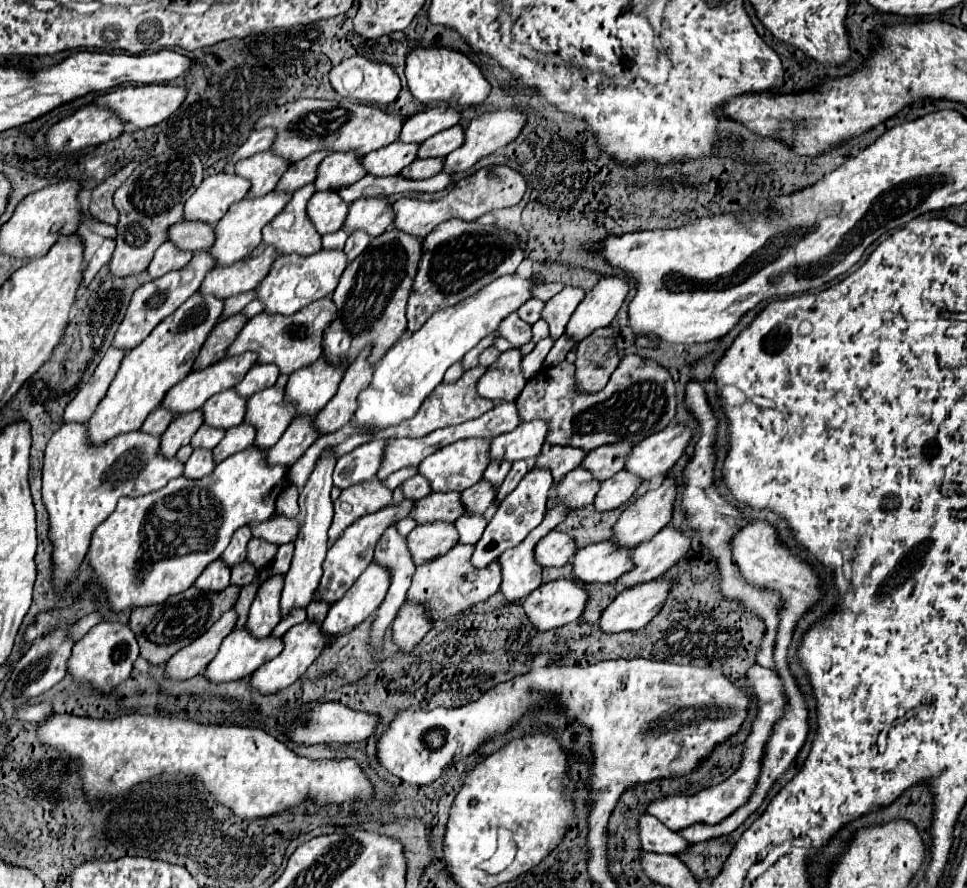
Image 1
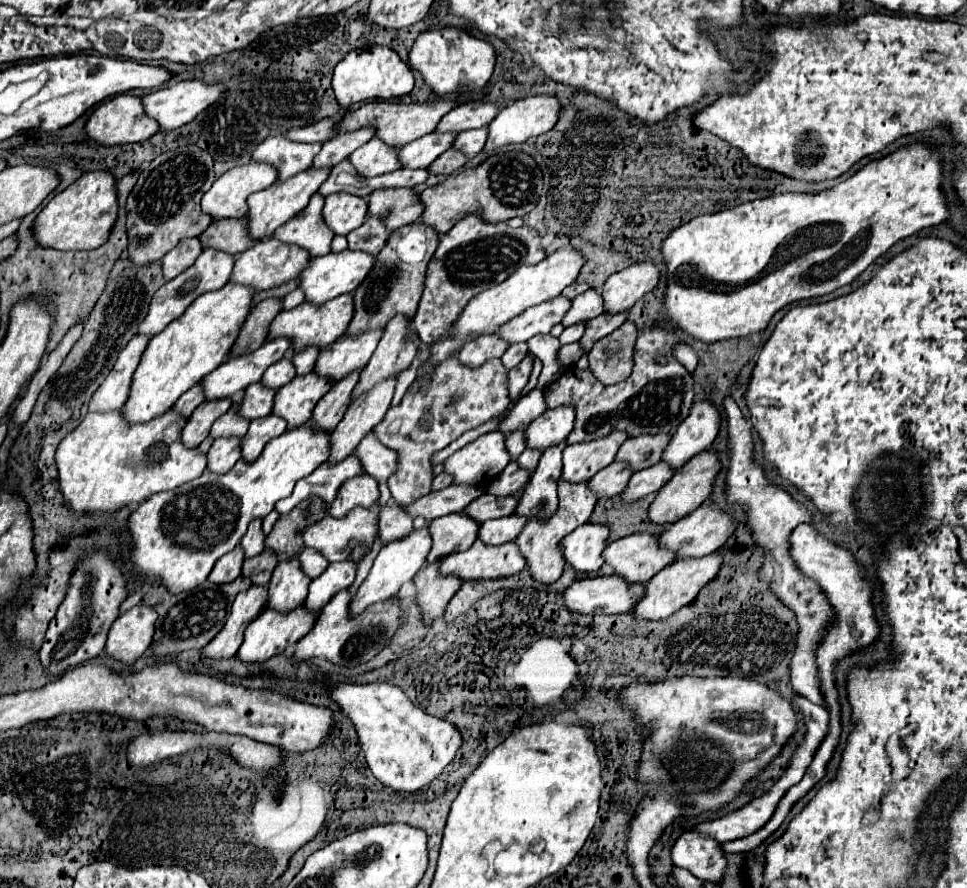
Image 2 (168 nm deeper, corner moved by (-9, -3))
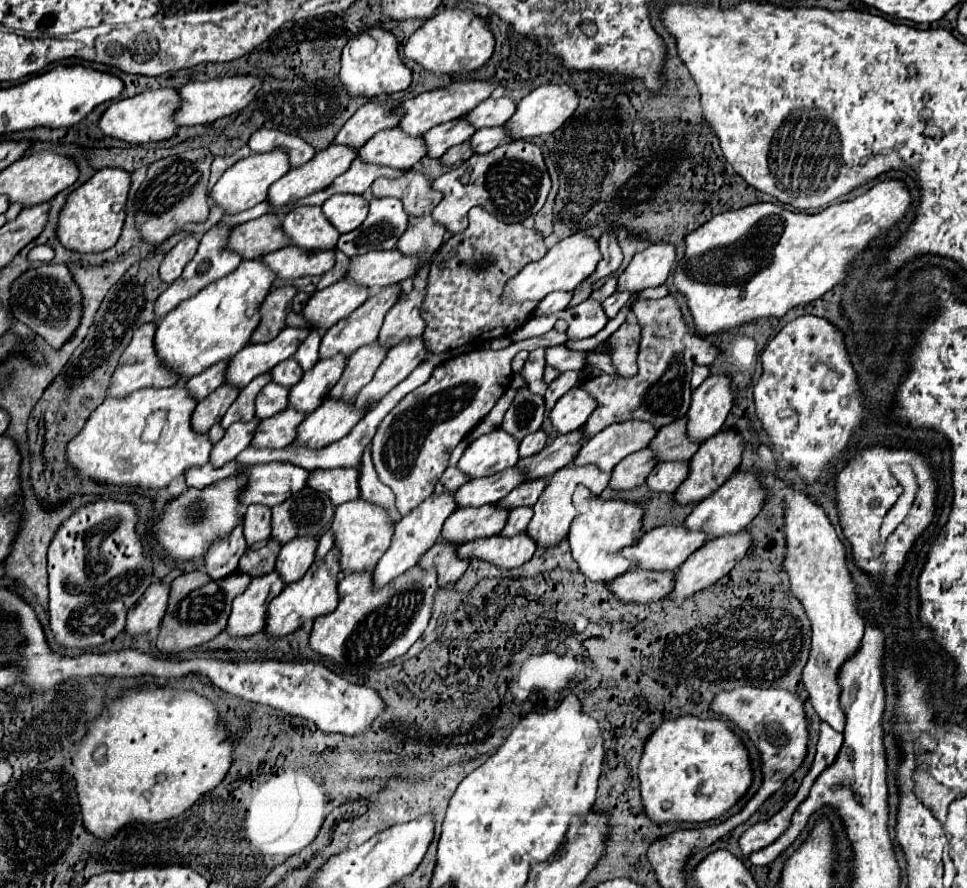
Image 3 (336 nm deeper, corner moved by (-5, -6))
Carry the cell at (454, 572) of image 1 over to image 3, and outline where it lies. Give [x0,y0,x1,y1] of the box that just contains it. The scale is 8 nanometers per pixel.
[457,531,535,569]

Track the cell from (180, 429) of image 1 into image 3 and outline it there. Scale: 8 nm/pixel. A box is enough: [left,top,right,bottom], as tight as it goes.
[191,385,239,435]

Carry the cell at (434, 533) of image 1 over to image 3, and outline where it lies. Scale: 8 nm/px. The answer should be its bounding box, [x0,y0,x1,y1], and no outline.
[443,505,507,545]

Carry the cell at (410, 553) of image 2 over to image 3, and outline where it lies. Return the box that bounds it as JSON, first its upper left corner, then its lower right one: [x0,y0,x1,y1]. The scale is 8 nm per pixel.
[373,493,455,589]

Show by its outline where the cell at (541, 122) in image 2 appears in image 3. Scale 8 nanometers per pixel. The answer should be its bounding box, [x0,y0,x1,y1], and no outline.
[503,85,579,141]

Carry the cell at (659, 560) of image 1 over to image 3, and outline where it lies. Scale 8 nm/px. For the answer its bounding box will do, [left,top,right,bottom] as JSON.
[683,473,765,539]

